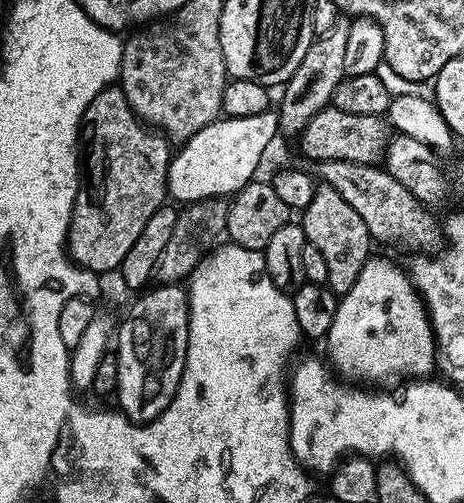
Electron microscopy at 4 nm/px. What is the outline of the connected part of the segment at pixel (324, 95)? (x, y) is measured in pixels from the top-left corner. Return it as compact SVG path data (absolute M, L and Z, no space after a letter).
M341 17L333 25L333 29L329 29L329 33L311 40L305 57L301 57L301 65L297 65L293 77L287 80L282 88L283 100L277 103L279 125L284 132L302 131L303 126L316 113L329 106L337 85L345 77L345 48L347 48L348 38L349 22Z

